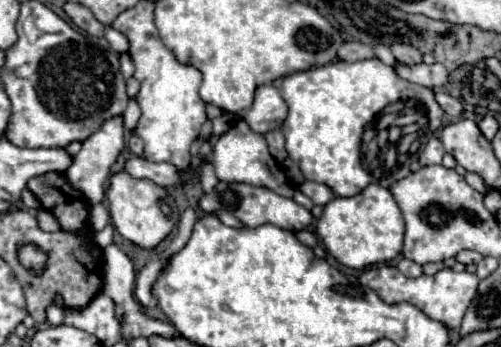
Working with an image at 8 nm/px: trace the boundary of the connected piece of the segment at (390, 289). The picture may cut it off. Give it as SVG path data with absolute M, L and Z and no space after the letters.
M380 265L380 267L366 269L362 273L362 277L360 277L360 283L368 285L370 289L376 289L376 293L380 293L382 301L388 301L388 303L400 303L400 301L412 303L418 309L422 309L430 319L442 321L442 323L448 325L448 329L458 331L460 323L462 323L462 317L464 317L472 297L476 295L476 287L478 287L480 279L474 273L468 273L468 271L456 273L452 269L442 269L436 275L420 275L416 279L408 279L396 267Z

